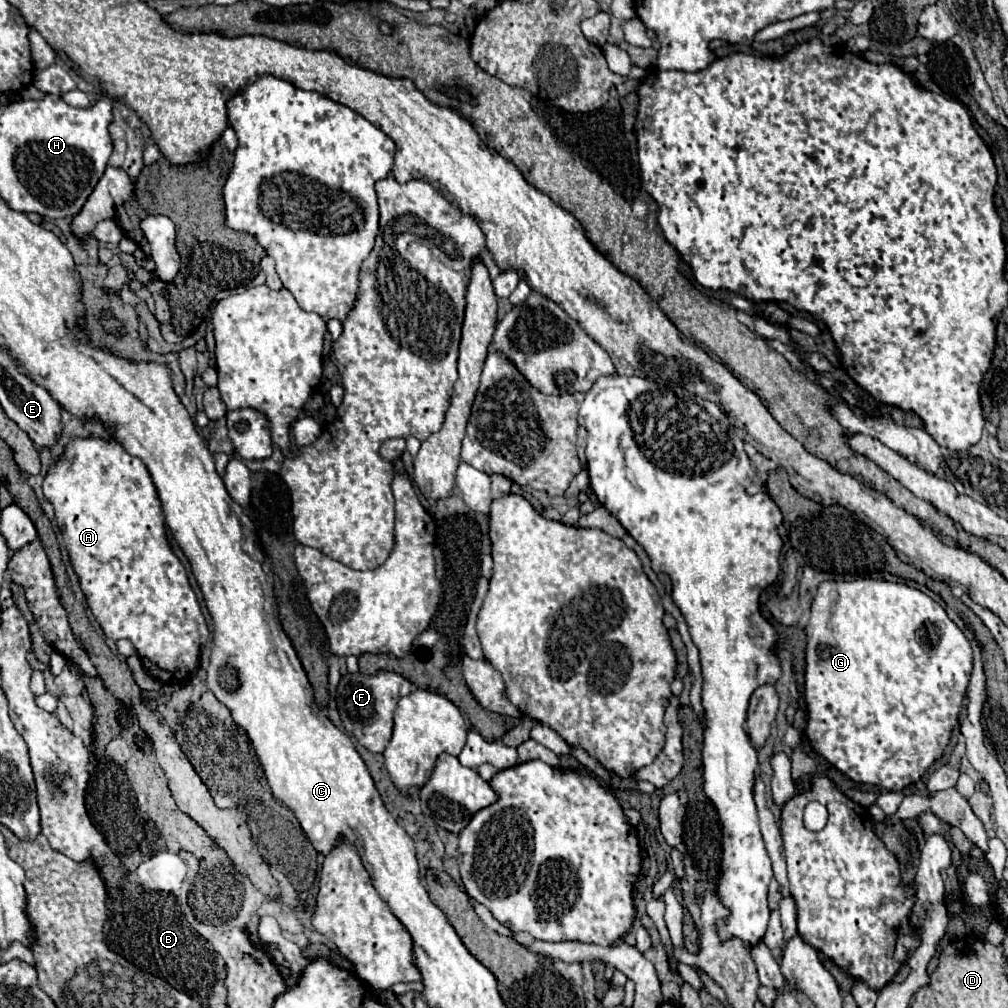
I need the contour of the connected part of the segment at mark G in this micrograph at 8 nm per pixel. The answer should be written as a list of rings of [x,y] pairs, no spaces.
[[[870,576],[853,580],[828,580],[821,582],[817,594],[811,602],[811,618],[807,626],[807,668],[805,668],[805,700],[807,700],[807,728],[803,730],[805,742],[819,752],[825,760],[829,760],[837,770],[849,776],[853,782],[871,784],[879,788],[887,788],[891,792],[899,792],[909,784],[921,780],[927,768],[943,754],[949,744],[951,730],[957,724],[959,710],[965,698],[965,690],[969,684],[971,668],[973,668],[973,652],[963,636],[963,632],[949,620],[947,612],[927,594],[909,588],[905,584],[887,582],[884,579],[873,579]]]

